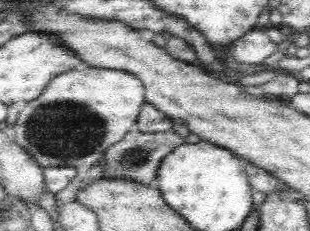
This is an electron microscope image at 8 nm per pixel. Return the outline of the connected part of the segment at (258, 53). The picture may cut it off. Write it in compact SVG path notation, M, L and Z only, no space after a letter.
M265 29L250 31L229 49L229 56L239 64L259 65L281 48L267 36Z

